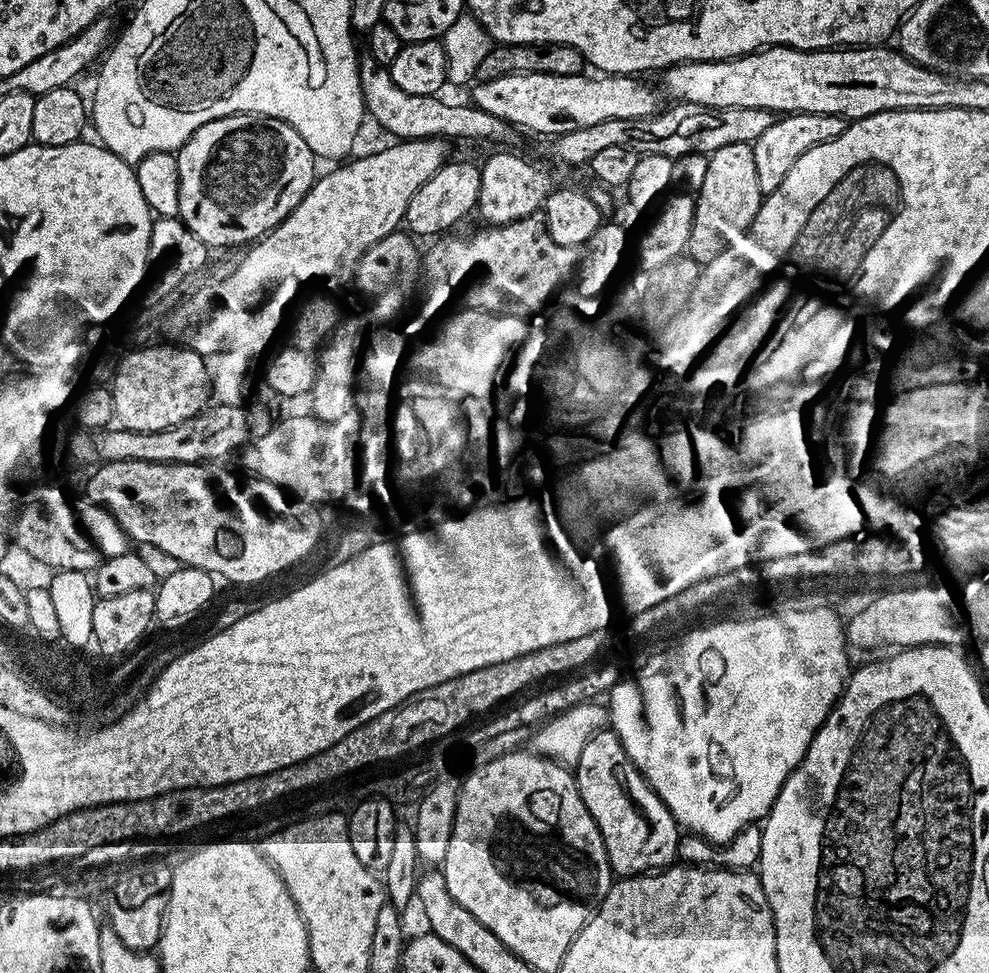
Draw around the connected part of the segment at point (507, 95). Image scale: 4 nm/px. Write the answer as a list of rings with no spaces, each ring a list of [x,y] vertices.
[[[523,72],[522,74],[510,74],[502,78],[494,78],[493,80],[485,80],[477,83],[476,89],[472,92],[470,97],[471,103],[477,108],[486,110],[486,114],[494,114],[494,118],[502,118],[507,124],[515,126],[517,129],[529,128],[532,132],[537,132],[540,136],[549,136],[555,138],[566,134],[570,130],[582,130],[586,126],[598,126],[598,122],[606,122],[607,120],[646,120],[650,116],[655,116],[657,112],[661,111],[662,103],[656,97],[656,92],[648,84],[643,84],[643,79],[637,78],[632,74],[596,74],[596,77],[581,74],[579,76],[559,76],[558,74],[534,74],[533,72]]]

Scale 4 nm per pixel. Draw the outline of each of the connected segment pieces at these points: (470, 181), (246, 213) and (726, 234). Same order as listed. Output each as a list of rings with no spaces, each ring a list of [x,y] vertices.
[[[454,160],[446,162],[429,180],[422,182],[422,186],[418,186],[418,194],[410,198],[410,206],[406,206],[404,224],[413,237],[436,238],[441,234],[451,233],[455,229],[452,227],[459,220],[473,215],[479,202],[480,168],[468,160]]]
[[[237,114],[223,116],[194,134],[176,152],[178,162],[179,219],[209,249],[232,248],[235,244],[251,245],[268,235],[302,202],[318,179],[318,158],[306,146],[302,134],[286,122],[269,116]]]
[[[734,142],[714,150],[708,156],[706,179],[695,193],[696,231],[694,240],[708,252],[724,252],[728,247],[739,245],[748,234],[762,203],[758,186],[758,169],[754,166],[754,150],[751,144]]]

